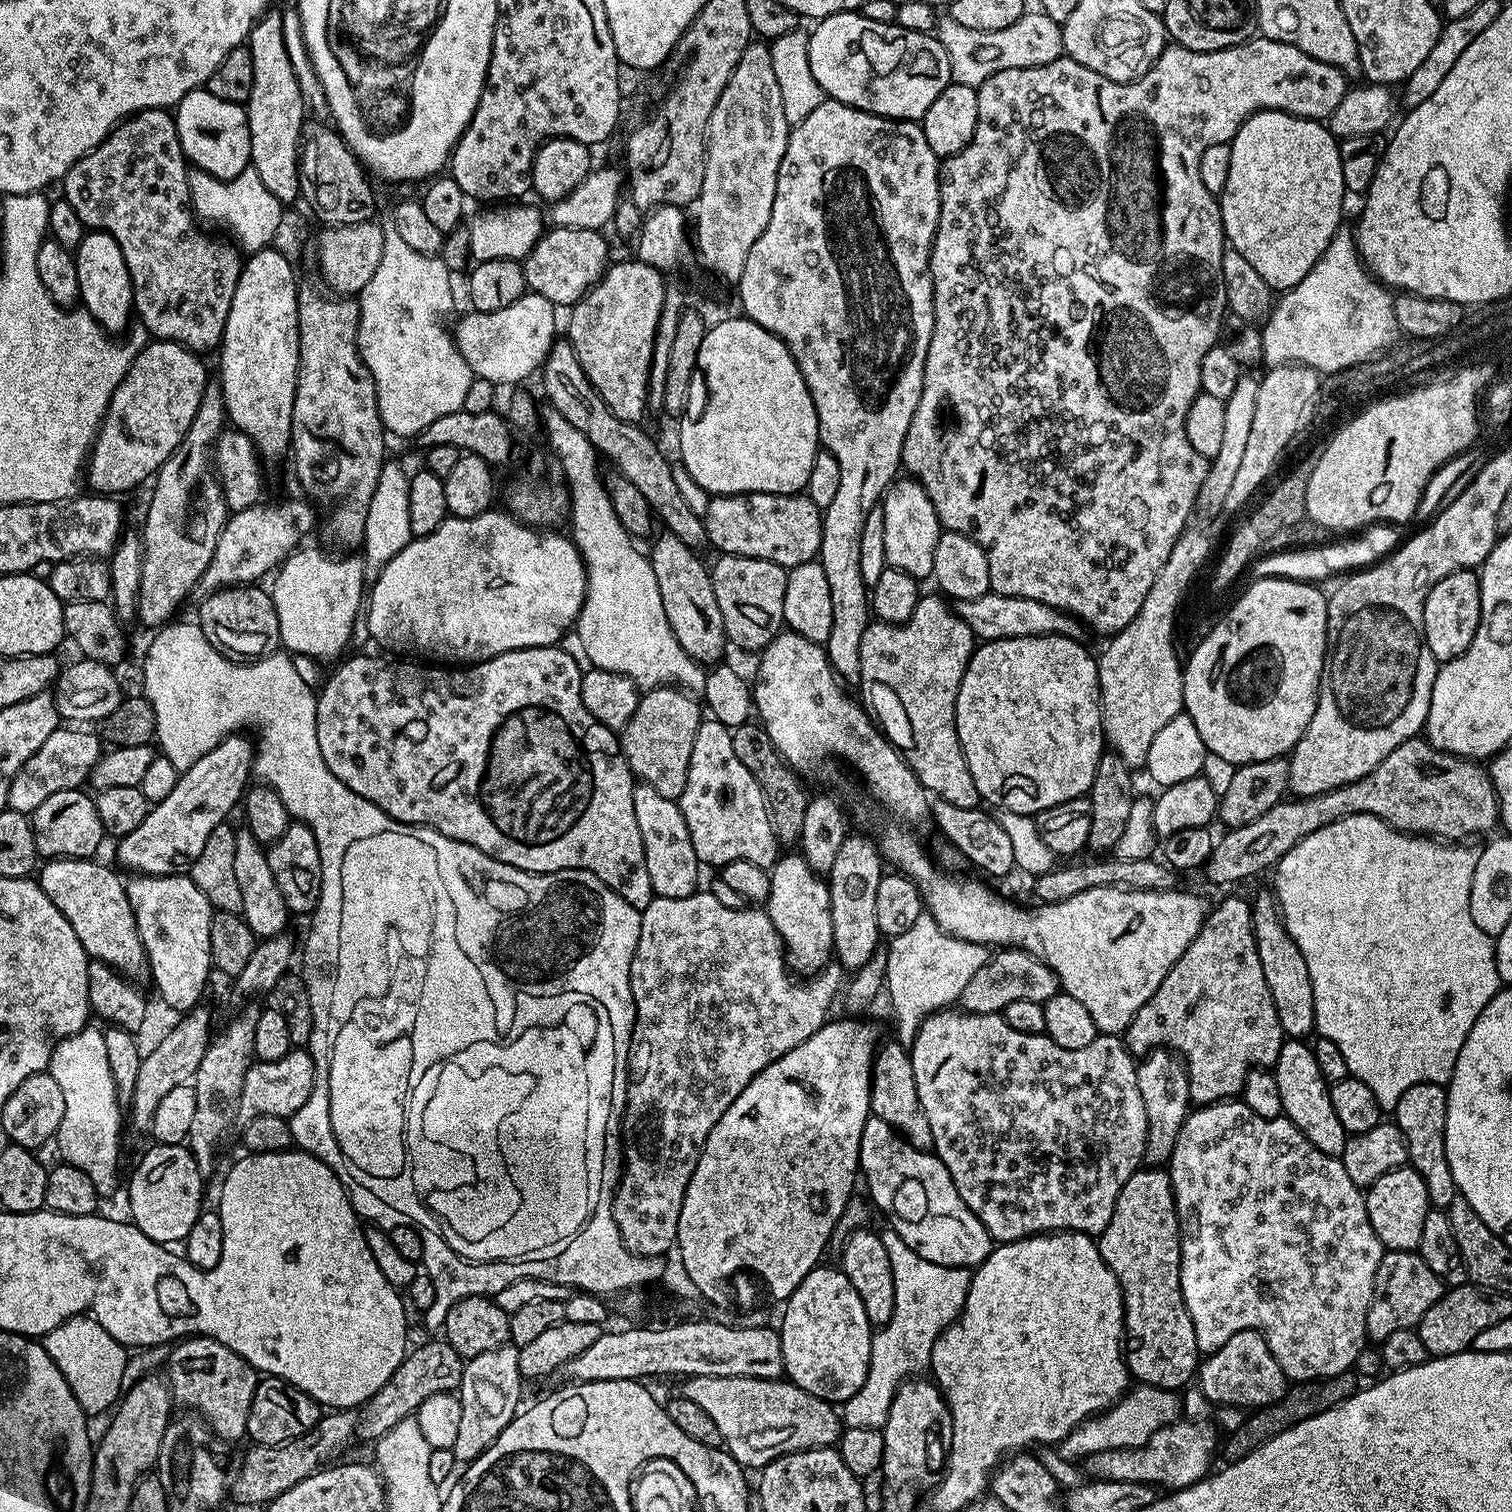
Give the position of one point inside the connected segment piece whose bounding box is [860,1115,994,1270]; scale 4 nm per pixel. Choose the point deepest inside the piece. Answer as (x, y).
(912, 1187)

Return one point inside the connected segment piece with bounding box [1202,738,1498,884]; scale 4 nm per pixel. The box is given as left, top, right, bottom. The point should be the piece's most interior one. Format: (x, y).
(1418, 789)

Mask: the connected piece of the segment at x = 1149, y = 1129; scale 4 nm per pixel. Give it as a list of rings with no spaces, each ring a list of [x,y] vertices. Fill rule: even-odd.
[[[1171,1050],[1149,1052],[1137,1063],[1138,1090],[1142,1094],[1142,1106],[1146,1106],[1145,1161],[1152,1166],[1164,1166],[1172,1159],[1174,1142],[1178,1142],[1178,1130],[1190,1111],[1190,1082],[1184,1061]]]

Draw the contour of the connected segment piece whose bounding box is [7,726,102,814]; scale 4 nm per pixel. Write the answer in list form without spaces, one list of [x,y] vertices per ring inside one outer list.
[[[68,726],[56,728],[42,746],[19,768],[7,794],[8,808],[14,812],[30,814],[51,794],[59,790],[80,788],[91,777],[91,772],[102,755],[99,735],[86,730],[70,730]]]

